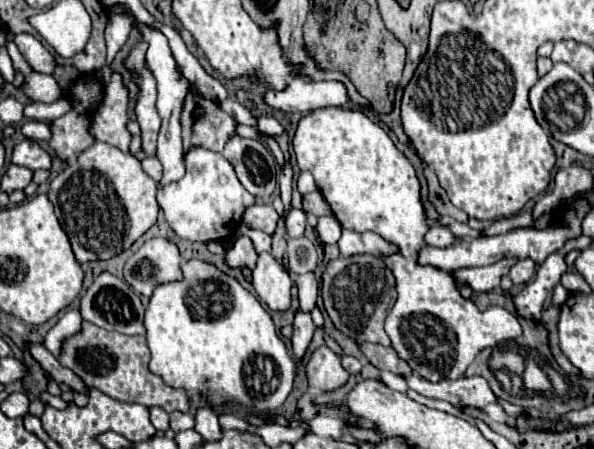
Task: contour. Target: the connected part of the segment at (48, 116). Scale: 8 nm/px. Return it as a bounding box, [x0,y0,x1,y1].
[25,97,71,123]

